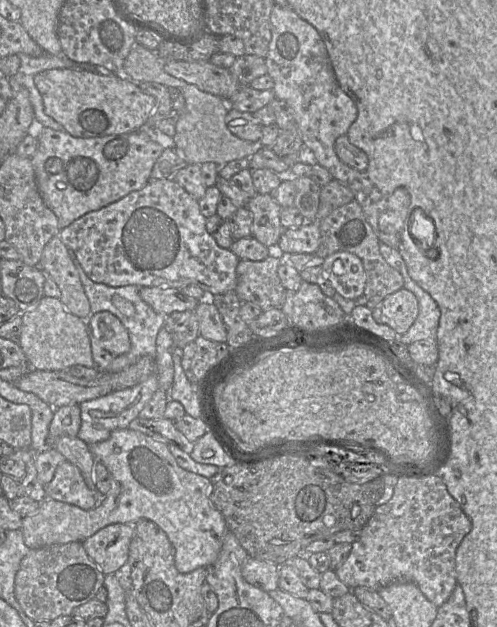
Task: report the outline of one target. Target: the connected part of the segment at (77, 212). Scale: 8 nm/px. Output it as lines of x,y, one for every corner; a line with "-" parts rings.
43,127
38,137
38,148
31,158
39,193
46,206
58,218
60,231
83,215
100,210
144,188
150,181
151,171
164,148
151,140
144,130
103,137
79,138
67,131

